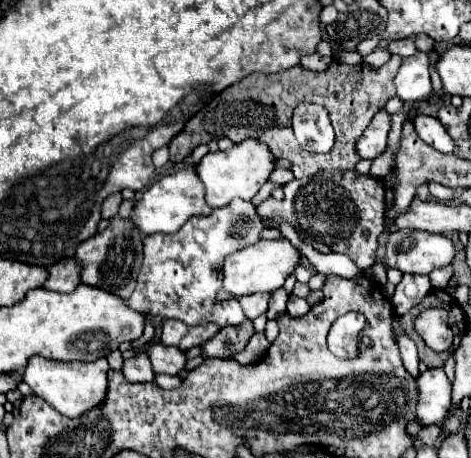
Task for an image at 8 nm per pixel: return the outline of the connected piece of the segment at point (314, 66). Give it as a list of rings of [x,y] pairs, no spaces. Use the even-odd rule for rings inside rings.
[[[312,53],[312,55],[304,55],[304,57],[300,59],[300,65],[302,65],[304,69],[324,71],[324,69],[328,67],[328,63],[330,63],[330,61],[332,61],[330,57],[320,57],[318,53]]]

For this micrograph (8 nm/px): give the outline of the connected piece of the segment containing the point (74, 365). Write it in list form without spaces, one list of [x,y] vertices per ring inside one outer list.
[[[32,357],[24,371],[24,383],[30,385],[34,395],[48,401],[50,407],[60,411],[66,417],[78,417],[86,413],[90,407],[96,407],[104,401],[106,387],[108,387],[108,375],[110,367],[106,359],[98,359],[92,363],[86,361],[72,361],[72,363],[60,363],[44,357]]]

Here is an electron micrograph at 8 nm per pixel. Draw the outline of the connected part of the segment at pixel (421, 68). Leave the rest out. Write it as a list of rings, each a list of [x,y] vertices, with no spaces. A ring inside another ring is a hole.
[[[416,53],[404,59],[394,79],[396,93],[404,103],[416,103],[430,95],[430,55]]]

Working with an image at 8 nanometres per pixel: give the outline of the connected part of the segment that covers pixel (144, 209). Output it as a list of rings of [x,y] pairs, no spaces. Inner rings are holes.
[[[184,169],[162,177],[158,183],[154,183],[142,193],[140,201],[134,203],[132,223],[142,233],[142,237],[148,237],[154,233],[176,233],[188,221],[188,217],[210,213],[212,209],[204,201],[204,185],[192,169]]]

